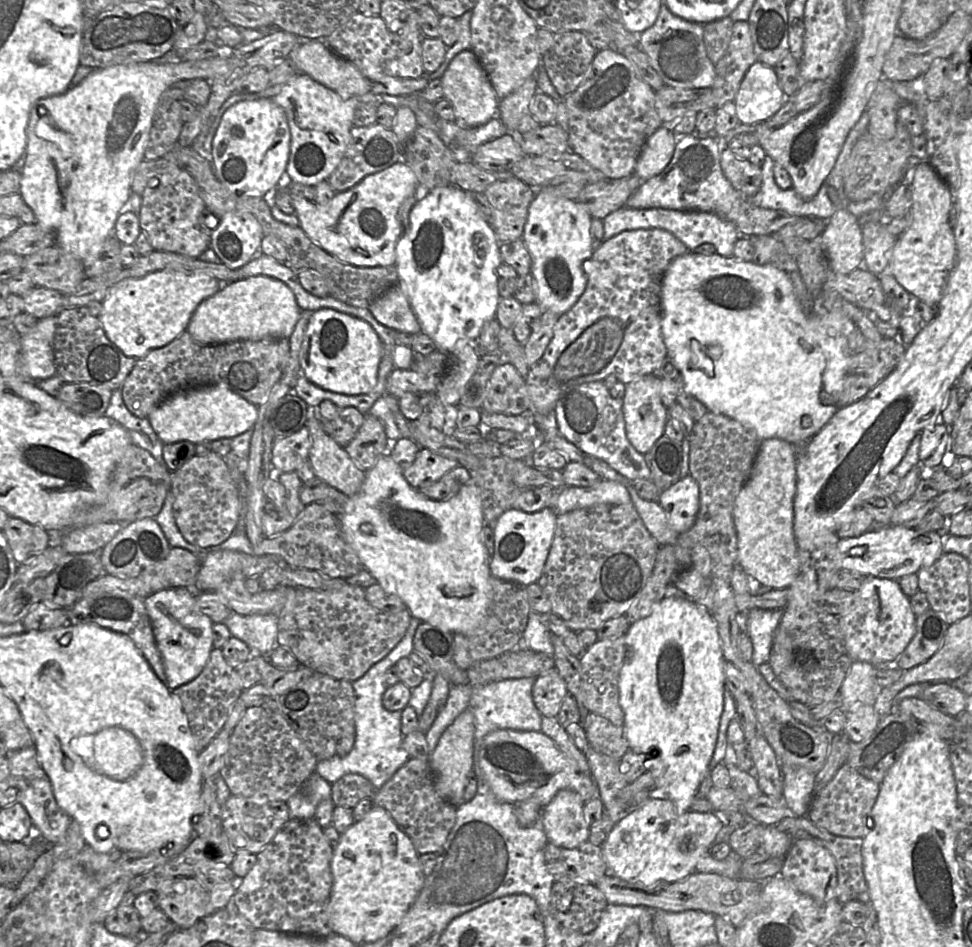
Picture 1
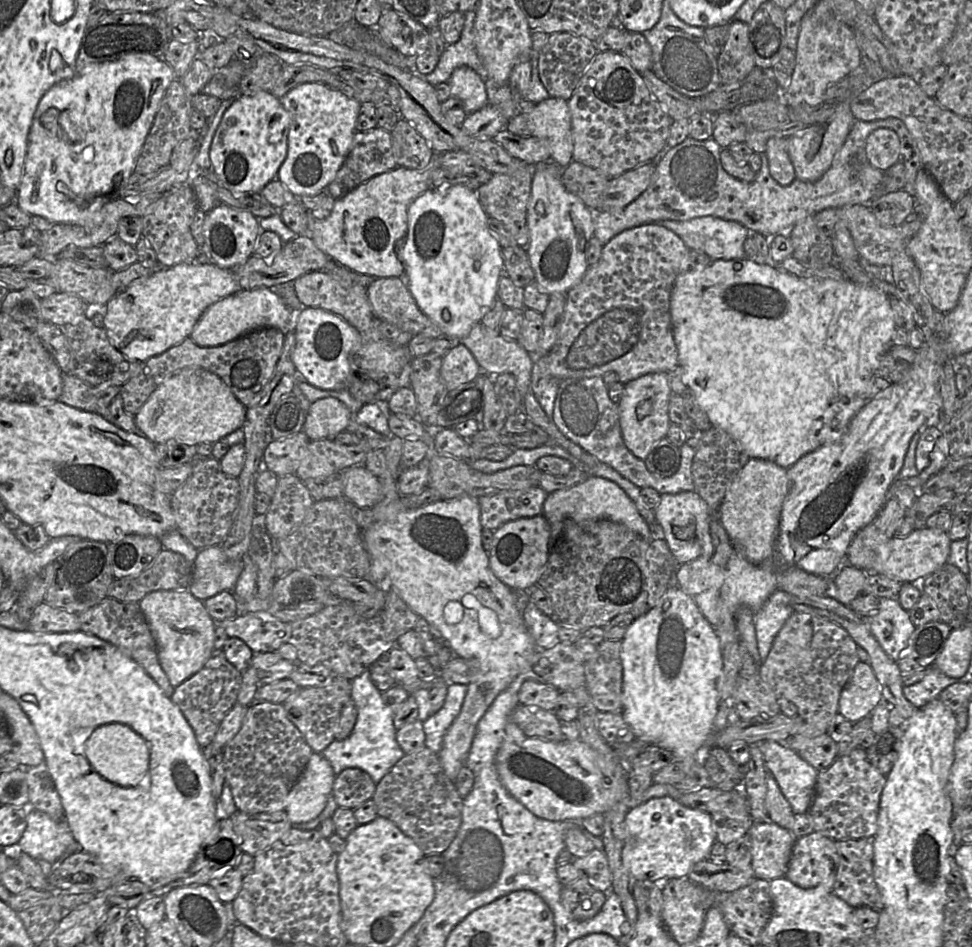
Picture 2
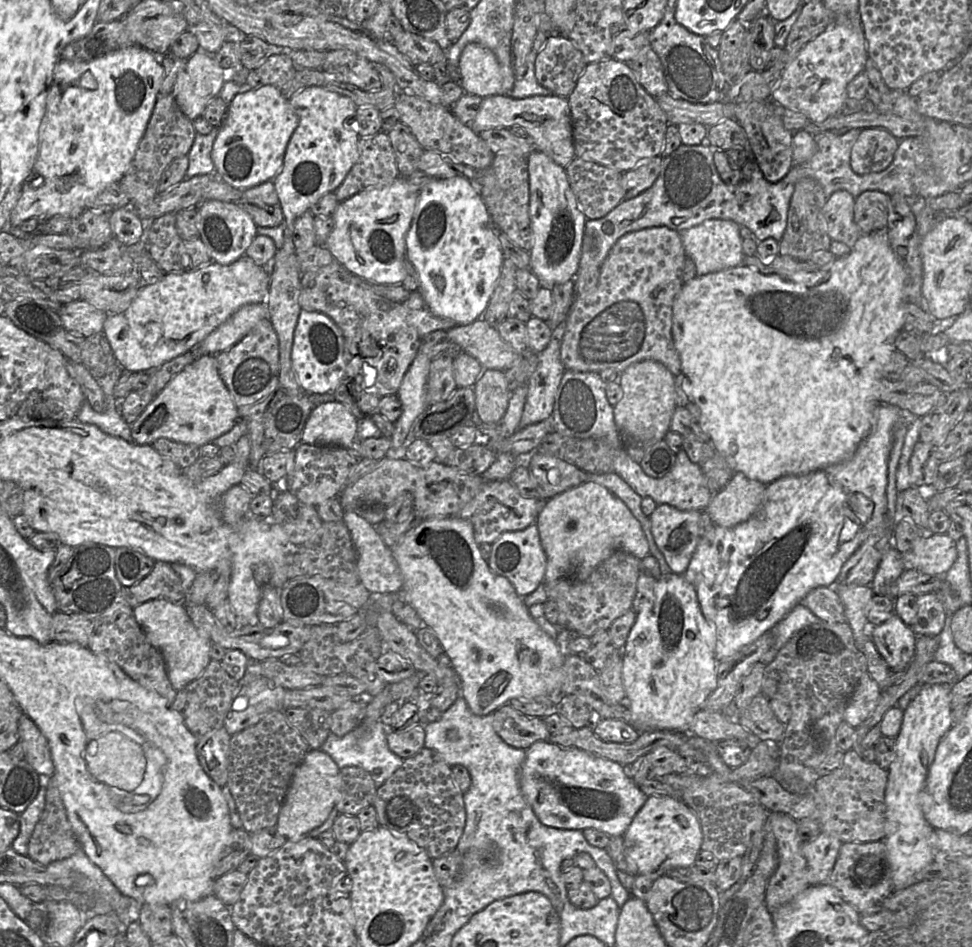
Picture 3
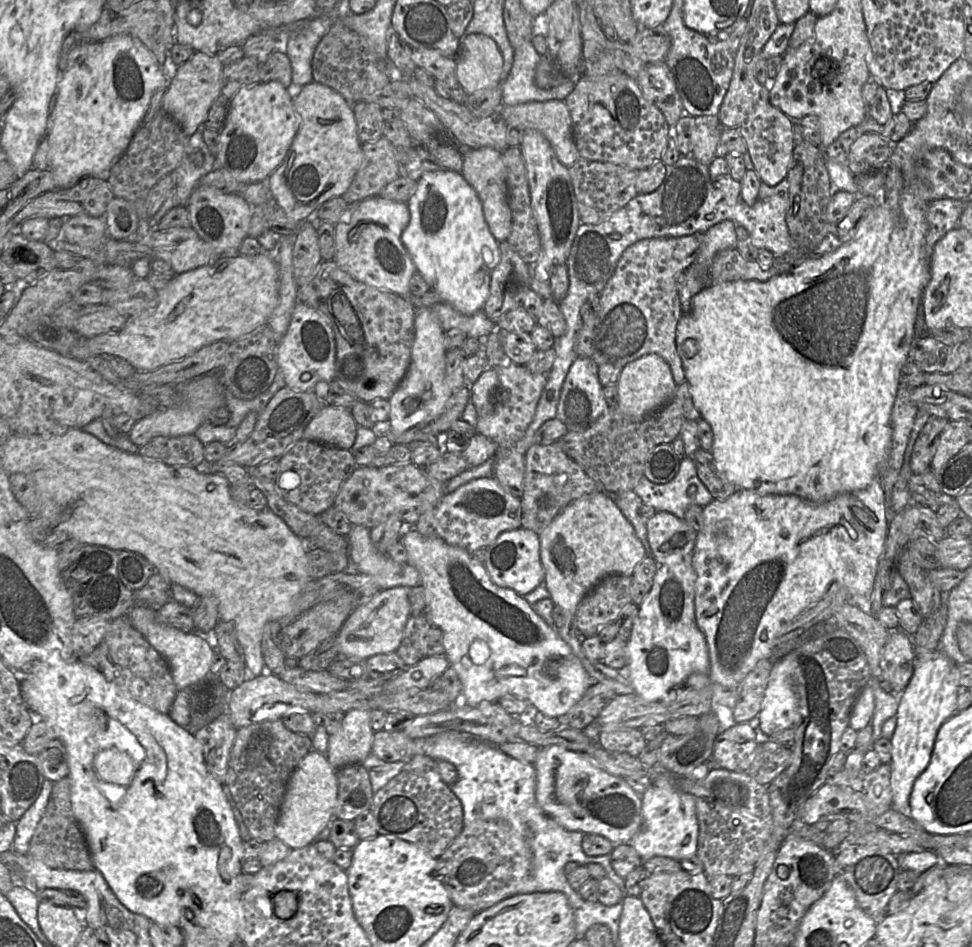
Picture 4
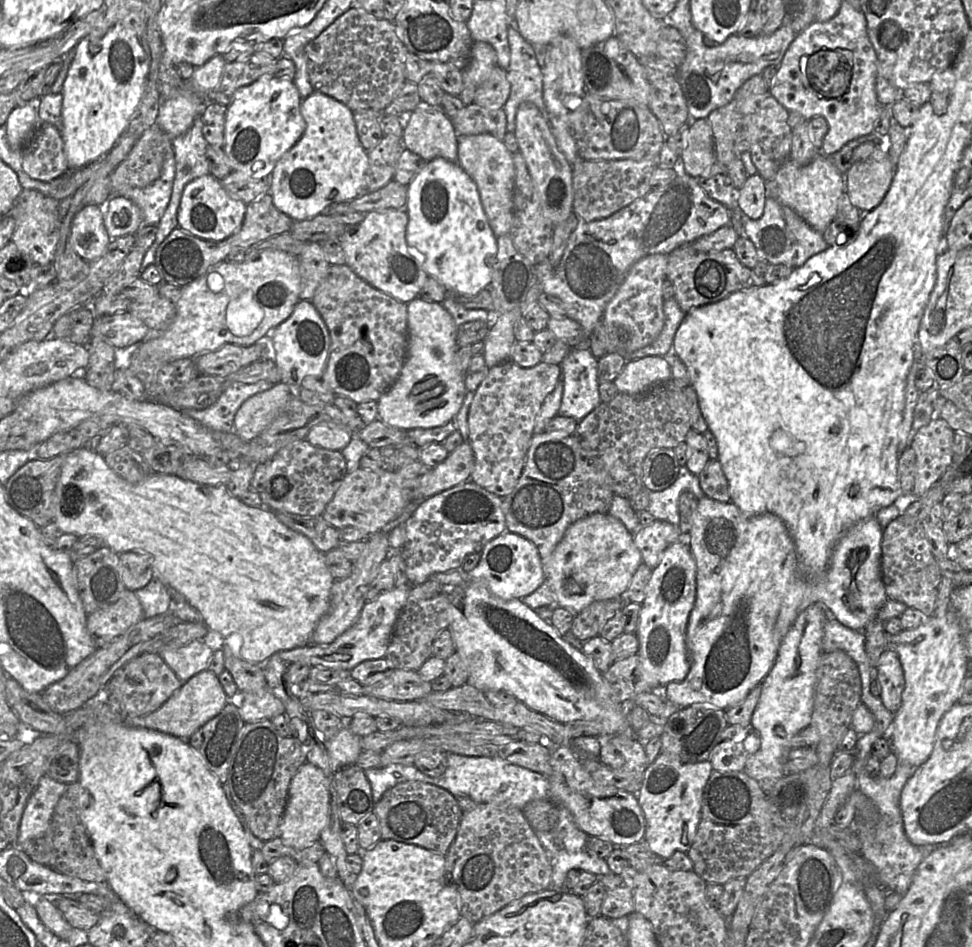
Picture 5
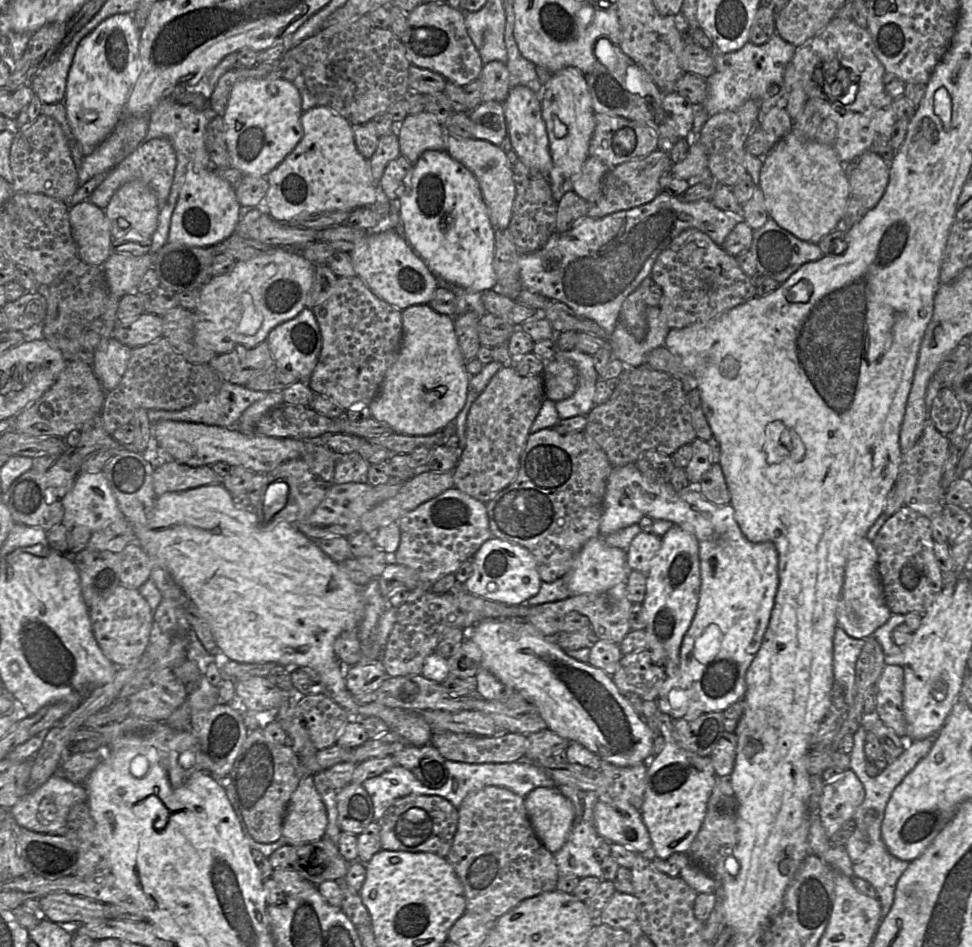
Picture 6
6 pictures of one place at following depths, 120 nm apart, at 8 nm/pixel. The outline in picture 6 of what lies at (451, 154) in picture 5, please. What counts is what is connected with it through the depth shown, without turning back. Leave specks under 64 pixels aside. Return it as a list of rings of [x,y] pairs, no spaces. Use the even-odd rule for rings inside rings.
[[[423,111],[409,114],[401,124],[396,124],[395,133],[399,139],[400,154],[415,164],[423,152],[427,150],[446,151],[446,129],[434,115]]]

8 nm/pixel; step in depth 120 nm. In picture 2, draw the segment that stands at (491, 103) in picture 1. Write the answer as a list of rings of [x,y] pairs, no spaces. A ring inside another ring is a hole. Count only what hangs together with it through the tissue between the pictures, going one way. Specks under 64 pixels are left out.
[[[468,66],[456,68],[448,82],[451,96],[461,100],[468,115],[488,104],[485,78],[472,68]]]

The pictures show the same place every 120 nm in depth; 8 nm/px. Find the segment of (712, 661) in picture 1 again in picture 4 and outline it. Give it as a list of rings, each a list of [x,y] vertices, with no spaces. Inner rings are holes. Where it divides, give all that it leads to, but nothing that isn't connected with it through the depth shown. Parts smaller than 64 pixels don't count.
[[[692,563],[684,564],[674,564],[674,565],[658,565],[653,586],[645,597],[641,605],[639,606],[638,615],[633,623],[630,637],[627,641],[627,650],[628,650],[628,664],[624,669],[616,670],[626,670],[626,676],[632,687],[635,690],[635,693],[642,699],[650,702],[662,701],[664,700],[669,692],[675,688],[682,686],[687,679],[693,673],[708,674],[709,671],[709,652],[707,644],[704,638],[704,635],[697,626],[695,619],[695,592],[696,592],[696,573]]]

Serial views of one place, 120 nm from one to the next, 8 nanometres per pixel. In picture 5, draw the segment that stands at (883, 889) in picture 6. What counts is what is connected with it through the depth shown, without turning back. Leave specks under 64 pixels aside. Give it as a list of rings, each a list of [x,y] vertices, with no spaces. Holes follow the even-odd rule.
[[[854,759],[851,770],[856,775],[856,788],[872,800],[879,812],[879,818],[877,821],[853,821],[850,829],[854,831],[860,841],[859,853],[877,869],[880,886],[886,891],[904,895],[912,882],[917,867],[928,851],[934,848],[913,845],[904,831],[900,809],[901,791],[917,767],[900,762],[891,777],[872,777],[866,770],[867,761],[868,759]]]

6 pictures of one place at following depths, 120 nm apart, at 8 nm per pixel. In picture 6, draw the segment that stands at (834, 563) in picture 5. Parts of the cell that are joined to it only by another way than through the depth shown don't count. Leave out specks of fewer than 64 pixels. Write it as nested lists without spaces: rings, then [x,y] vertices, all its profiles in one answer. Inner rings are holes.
[[[630,463],[621,467],[613,467],[608,477],[606,490],[605,490],[603,514],[599,527],[600,536],[606,537],[623,528],[626,528],[633,524],[638,524],[644,516],[648,516],[653,520],[670,521],[673,523],[673,526],[679,526],[683,530],[692,534],[698,542],[700,562],[701,562],[702,586],[701,586],[700,602],[698,605],[698,609],[691,622],[691,625],[689,626],[686,634],[684,635],[680,647],[678,665],[674,668],[674,671],[670,671],[669,675],[667,675],[666,680],[664,681],[659,691],[658,697],[656,698],[658,710],[664,714],[669,715],[672,719],[684,719],[687,721],[694,720],[704,713],[723,712],[734,702],[745,697],[746,674],[761,647],[764,635],[769,626],[772,617],[772,612],[774,609],[774,604],[776,603],[776,596],[779,587],[779,558],[777,550],[772,542],[762,542],[762,543],[750,542],[743,535],[737,521],[735,520],[734,509],[731,504],[715,505],[709,502],[702,495],[702,493],[699,491],[697,487],[691,488],[687,491],[677,492],[673,489],[673,487],[670,485],[669,482],[659,483],[651,479],[648,479],[646,476],[644,476],[641,473],[641,471],[636,466],[636,463]],[[866,536],[859,539],[852,547],[851,559],[846,566],[842,592],[836,608],[837,625],[853,638],[866,639],[872,636],[892,614],[885,600],[877,564],[878,555],[873,542]]]

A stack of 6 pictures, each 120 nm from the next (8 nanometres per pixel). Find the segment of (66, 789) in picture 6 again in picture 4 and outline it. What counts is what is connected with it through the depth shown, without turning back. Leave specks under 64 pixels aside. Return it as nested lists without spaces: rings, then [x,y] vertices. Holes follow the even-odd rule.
[[[49,779],[44,780],[38,798],[16,822],[16,834],[12,845],[14,852],[28,854],[31,838],[45,812],[53,784]]]

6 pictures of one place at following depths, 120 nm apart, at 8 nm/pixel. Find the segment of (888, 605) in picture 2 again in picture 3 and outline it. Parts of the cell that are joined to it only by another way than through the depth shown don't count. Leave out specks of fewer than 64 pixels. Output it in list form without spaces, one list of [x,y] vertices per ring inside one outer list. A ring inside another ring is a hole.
[[[897,614],[871,627],[870,636],[891,671],[899,671],[910,665],[915,656],[918,636]]]

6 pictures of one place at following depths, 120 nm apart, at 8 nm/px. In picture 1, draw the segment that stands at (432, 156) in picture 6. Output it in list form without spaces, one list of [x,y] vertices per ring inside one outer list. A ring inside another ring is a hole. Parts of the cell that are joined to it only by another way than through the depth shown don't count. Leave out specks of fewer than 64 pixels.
[[[446,185],[427,191],[421,199],[418,199],[409,213],[408,228],[398,239],[395,246],[396,269],[398,283],[402,286],[410,305],[419,321],[421,332],[427,334],[436,344],[438,350],[450,354],[460,341],[478,341],[483,324],[496,317],[496,311],[500,300],[497,287],[496,269],[502,263],[500,254],[500,242],[492,226],[485,221],[471,193],[466,192],[455,185]]]

